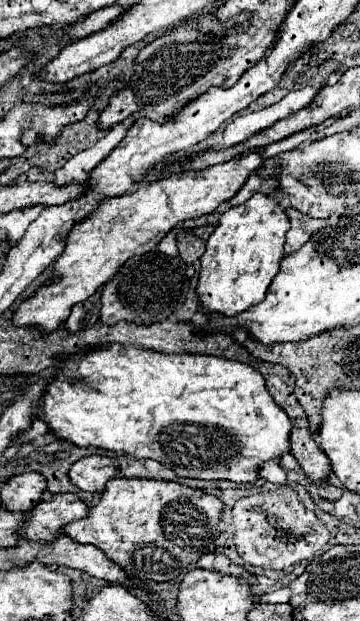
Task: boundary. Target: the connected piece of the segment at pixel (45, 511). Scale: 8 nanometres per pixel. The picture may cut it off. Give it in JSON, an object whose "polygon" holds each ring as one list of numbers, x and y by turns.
{"polygon":[[56,494,48,502,40,502,32,508,22,538,26,540,56,540,62,528,74,520,88,516,88,504,76,494]]}

